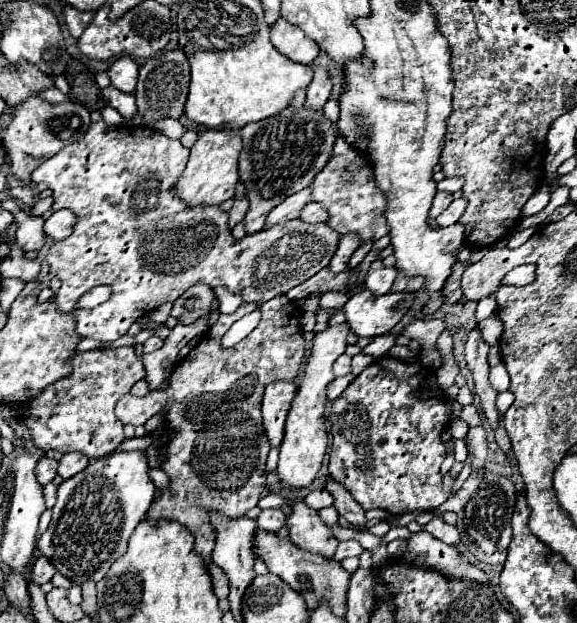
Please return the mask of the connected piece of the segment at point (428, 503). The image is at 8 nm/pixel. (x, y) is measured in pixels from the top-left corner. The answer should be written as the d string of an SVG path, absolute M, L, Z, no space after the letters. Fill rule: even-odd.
M384 355L366 367L346 387L346 391L332 401L332 413L328 417L328 433L332 437L328 477L340 485L346 485L354 501L358 501L364 511L384 509L392 515L430 511L442 505L452 489L454 479L440 475L440 463L446 457L442 433L452 419L452 409L450 399L442 391L430 397L424 395L422 383L426 385L430 377L432 371L422 363L406 363Z

